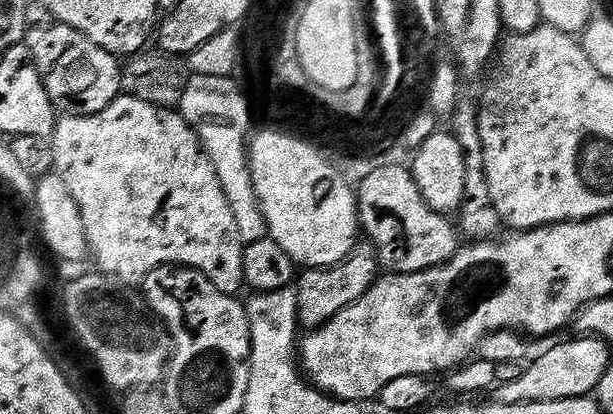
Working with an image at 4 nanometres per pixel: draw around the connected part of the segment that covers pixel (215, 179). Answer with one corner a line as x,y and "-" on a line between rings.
126,93
118,95
117,100
107,109
103,109
94,115
71,115
66,114
58,118
57,128
53,130
51,136
51,146
53,150
53,166
57,174
61,175
63,181
70,190
74,198
75,205
78,206
82,215
83,229
86,230
86,241
88,243
88,254
91,259
97,262
96,270
104,273
114,280
122,279
127,285
140,284
155,269
160,267
194,267
196,271
201,271
210,279
223,293
236,296
238,293
233,290
236,287
239,292
246,286
245,274
243,273
243,257
245,256
246,242
241,238
239,225
235,225
235,213
227,201
227,197
221,188
219,177
213,168
213,162
205,154
197,134
187,125
187,121
176,110
156,107
141,101
139,97

